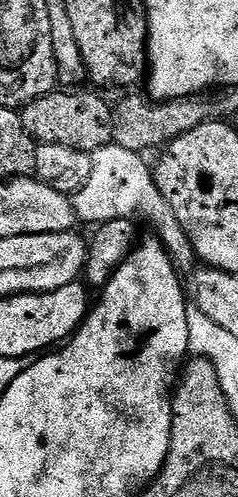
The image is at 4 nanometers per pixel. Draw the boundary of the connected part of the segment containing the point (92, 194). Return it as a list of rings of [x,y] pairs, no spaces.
[[[110,143],[91,155],[92,173],[88,183],[78,194],[73,195],[74,212],[82,223],[99,226],[108,220],[128,217],[146,216],[152,224],[155,237],[169,252],[174,260],[174,267],[180,272],[193,272],[199,269],[200,263],[196,248],[192,248],[191,238],[184,232],[183,225],[177,219],[175,210],[159,192],[154,180],[153,169],[139,151],[126,149],[118,143]]]

